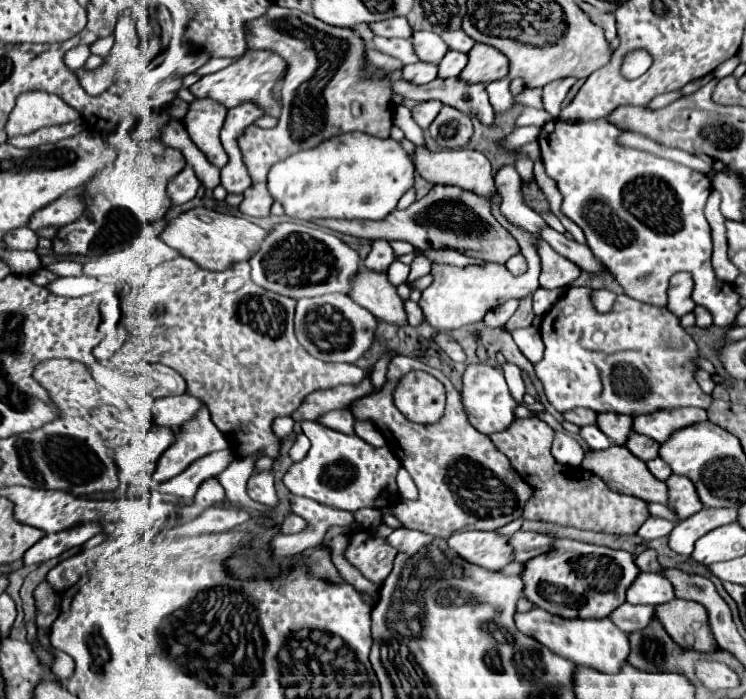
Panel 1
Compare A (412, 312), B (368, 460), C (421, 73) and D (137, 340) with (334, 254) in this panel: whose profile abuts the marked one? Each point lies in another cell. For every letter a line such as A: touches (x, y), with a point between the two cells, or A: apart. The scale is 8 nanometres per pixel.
A: apart
B: apart
C: apart
D: touches (265, 288)

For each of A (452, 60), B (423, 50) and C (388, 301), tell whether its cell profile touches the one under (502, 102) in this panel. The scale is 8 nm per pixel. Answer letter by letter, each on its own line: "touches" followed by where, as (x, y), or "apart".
A: apart
B: apart
C: apart

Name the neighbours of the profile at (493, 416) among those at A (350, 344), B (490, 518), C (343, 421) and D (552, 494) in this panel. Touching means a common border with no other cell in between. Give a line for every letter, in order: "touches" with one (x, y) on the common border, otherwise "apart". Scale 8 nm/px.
A: apart
B: touches (467, 418)
C: apart
D: touches (503, 429)

